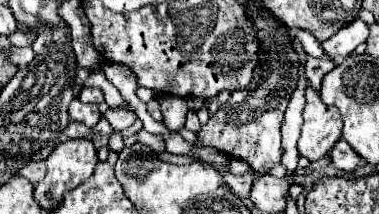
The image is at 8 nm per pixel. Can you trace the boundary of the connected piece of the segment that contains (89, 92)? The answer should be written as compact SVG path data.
M82 87L78 99L82 103L96 103L96 105L100 105L104 101L104 95L102 95L102 91L98 87Z

